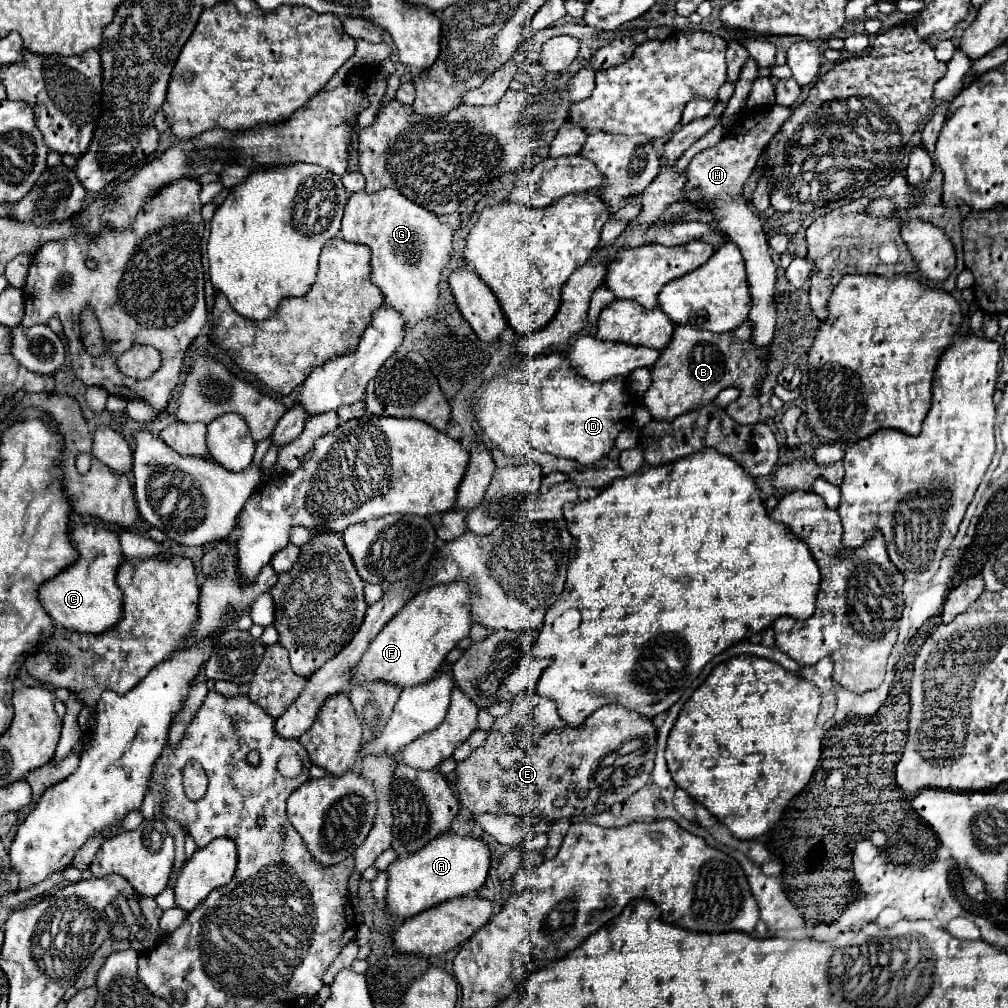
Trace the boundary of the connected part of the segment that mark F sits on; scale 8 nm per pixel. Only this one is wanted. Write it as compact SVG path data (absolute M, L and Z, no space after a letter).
M454 582L454 584L440 584L434 586L426 592L418 592L416 596L412 596L404 608L380 630L380 634L370 642L368 650L364 652L362 660L352 668L352 680L350 684L366 684L366 682L388 682L392 686L398 688L406 688L406 686L418 686L428 682L432 676L438 674L438 668L442 666L446 654L462 640L470 634L470 626L472 626L472 618L470 618L470 594L468 594L468 586L464 582Z

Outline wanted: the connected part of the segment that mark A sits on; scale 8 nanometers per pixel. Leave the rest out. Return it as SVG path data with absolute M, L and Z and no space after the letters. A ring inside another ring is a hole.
M454 832L440 834L432 842L428 842L422 850L406 856L406 858L396 858L388 868L388 894L386 894L386 906L394 918L406 920L412 918L424 910L430 910L446 900L468 896L472 890L480 890L486 882L488 876L488 866L490 866L490 850L480 838L472 836L458 836Z

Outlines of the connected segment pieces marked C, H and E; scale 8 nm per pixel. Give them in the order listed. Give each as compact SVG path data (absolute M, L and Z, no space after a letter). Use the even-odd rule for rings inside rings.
M86 524L72 530L80 558L56 578L40 586L40 602L60 628L84 634L102 634L122 618L124 596L116 584L116 572L124 560L118 536L102 524Z
M774 104L768 110L750 112L746 116L744 128L736 126L714 148L708 148L692 158L684 190L684 198L688 198L692 188L702 190L702 194L710 200L710 206L704 212L708 212L718 222L718 226L730 236L730 240L742 250L742 256L746 260L748 286L752 294L752 310L748 320L752 322L752 342L756 342L756 346L766 346L774 338L776 316L778 316L776 302L772 302L772 298L776 298L776 266L770 258L770 248L766 244L766 234L762 232L762 222L750 210L748 202L742 198L742 186L756 168L762 150L768 146L768 140L772 140L772 136L790 118L790 114L792 108L780 104Z
M518 694L512 700L510 714L496 718L490 736L482 748L476 748L466 762L456 764L458 798L474 816L480 814L510 814L518 818L540 818L554 822L572 816L590 816L610 810L612 804L624 802L636 790L646 786L654 768L656 730L652 720L642 718L618 704L596 710L578 728L568 728L556 712L550 698L534 694Z

